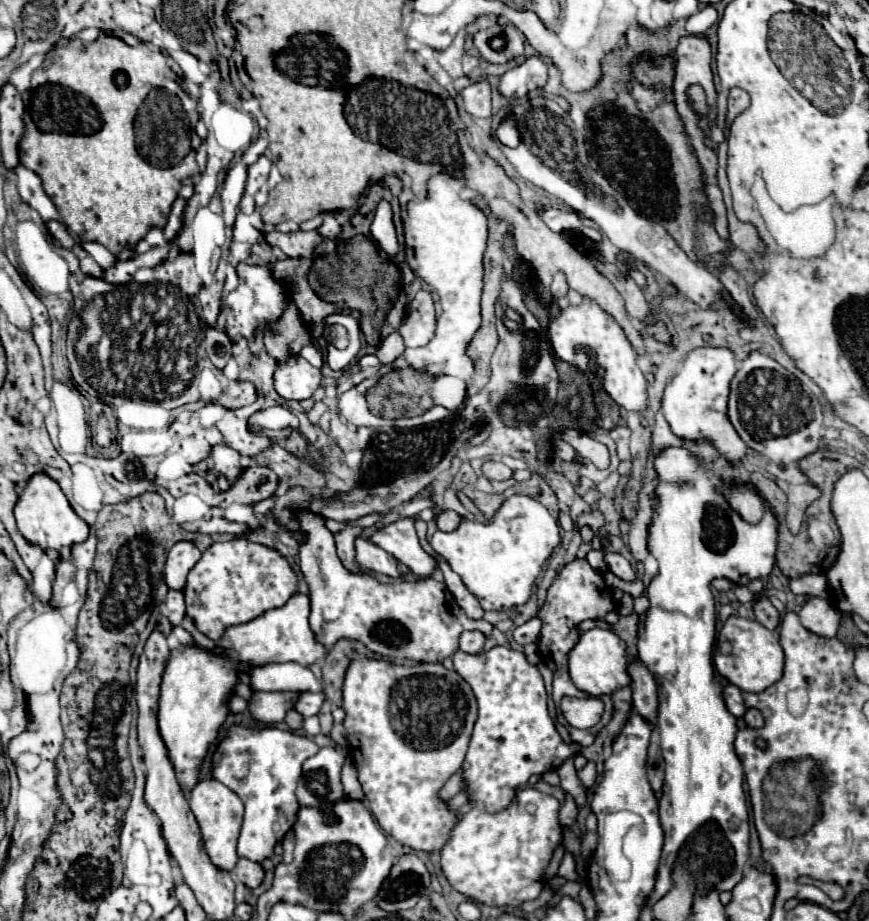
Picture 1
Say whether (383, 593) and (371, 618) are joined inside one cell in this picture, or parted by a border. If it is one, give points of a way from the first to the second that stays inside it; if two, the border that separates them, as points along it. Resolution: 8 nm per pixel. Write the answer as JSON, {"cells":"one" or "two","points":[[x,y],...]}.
{"cells":"one","points":[[383,607]]}

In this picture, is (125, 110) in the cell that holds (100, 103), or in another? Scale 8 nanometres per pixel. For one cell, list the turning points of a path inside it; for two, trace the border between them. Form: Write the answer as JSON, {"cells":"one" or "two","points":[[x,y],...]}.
{"cells":"one","points":[[115,104]]}

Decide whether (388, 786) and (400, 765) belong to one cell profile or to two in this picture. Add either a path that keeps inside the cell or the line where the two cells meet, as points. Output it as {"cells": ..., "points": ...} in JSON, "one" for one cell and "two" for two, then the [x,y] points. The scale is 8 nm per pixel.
{"cells":"one","points":[[394,774]]}

